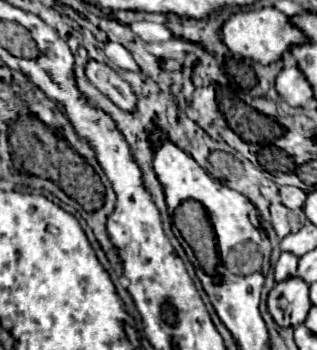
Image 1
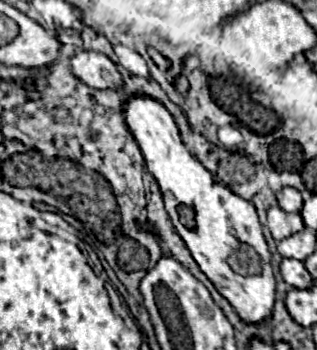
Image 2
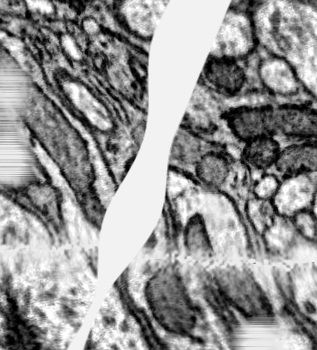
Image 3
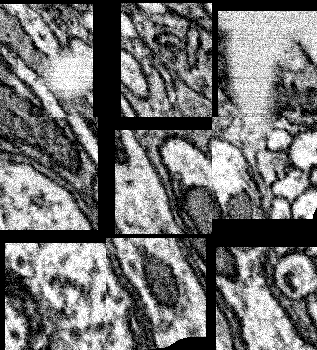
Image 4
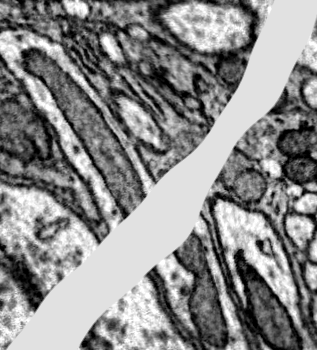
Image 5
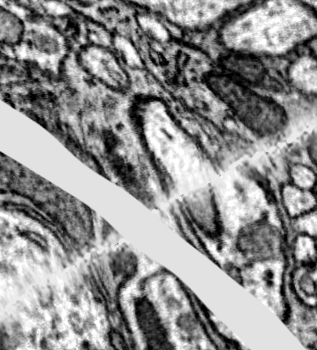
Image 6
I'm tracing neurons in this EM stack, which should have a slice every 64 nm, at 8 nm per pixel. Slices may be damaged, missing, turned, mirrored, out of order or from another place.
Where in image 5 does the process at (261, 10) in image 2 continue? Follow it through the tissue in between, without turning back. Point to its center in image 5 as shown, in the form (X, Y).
(203, 27)

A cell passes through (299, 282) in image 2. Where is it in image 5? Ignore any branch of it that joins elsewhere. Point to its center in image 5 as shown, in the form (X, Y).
(316, 278)

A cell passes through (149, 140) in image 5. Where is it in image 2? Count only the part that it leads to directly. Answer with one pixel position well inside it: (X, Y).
(92, 68)

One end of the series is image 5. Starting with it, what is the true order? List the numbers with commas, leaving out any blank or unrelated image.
5, 3, 4, 1, 6, 2

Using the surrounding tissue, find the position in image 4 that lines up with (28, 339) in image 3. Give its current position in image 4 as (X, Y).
(52, 321)

